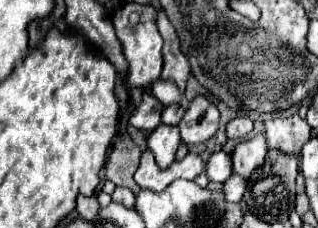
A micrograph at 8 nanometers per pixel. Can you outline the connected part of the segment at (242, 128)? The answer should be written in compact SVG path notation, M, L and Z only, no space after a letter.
M235 116L229 124L227 124L227 138L235 138L235 140L243 140L249 136L249 132L253 130L253 120L249 116Z

